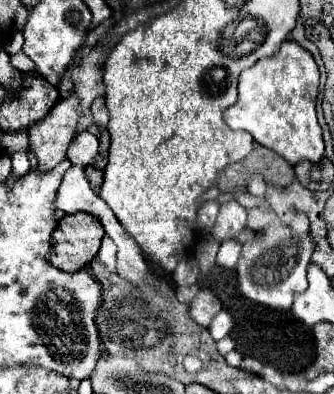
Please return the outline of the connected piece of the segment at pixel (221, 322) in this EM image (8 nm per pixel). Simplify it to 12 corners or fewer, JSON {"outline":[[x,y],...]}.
{"outline":[[220,310],[212,324],[210,334],[222,340],[234,326],[232,316]]}

